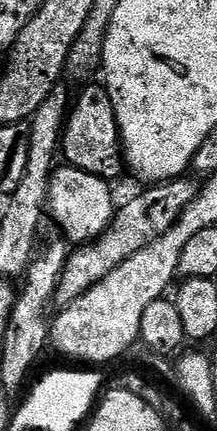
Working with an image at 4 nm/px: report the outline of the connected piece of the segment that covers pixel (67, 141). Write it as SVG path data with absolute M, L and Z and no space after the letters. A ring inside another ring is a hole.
M101 88L87 91L76 106L77 103L68 115L61 140L64 161L83 172L94 174L96 178L114 180L120 176L121 170L123 174L123 150L117 117L107 100L106 91Z

